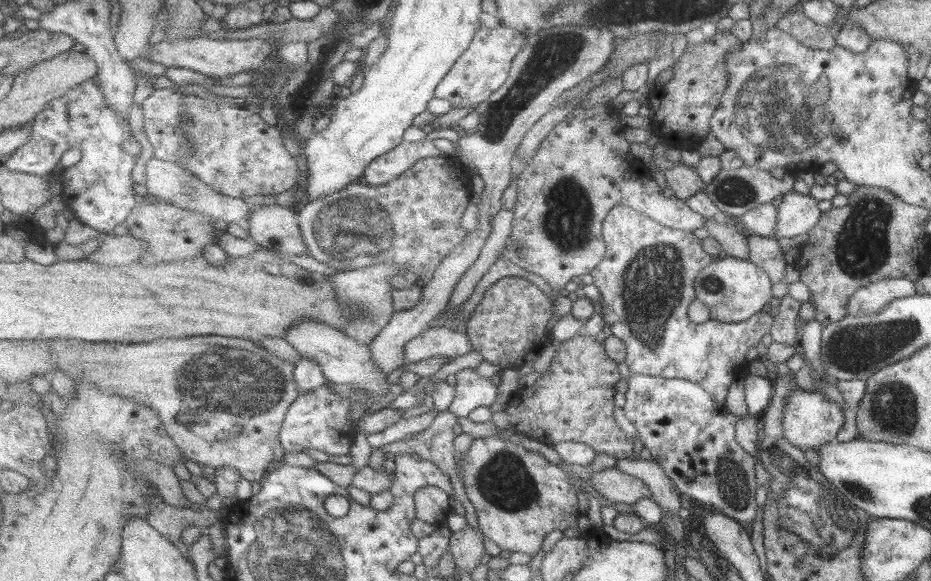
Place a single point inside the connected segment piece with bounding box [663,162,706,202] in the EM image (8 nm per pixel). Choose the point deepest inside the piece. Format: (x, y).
(684, 181)

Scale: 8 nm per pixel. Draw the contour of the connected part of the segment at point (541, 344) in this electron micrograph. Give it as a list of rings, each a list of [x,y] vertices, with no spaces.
[[[508,276],[502,278],[495,286],[488,290],[485,298],[478,306],[478,310],[468,322],[467,328],[472,338],[475,350],[481,353],[485,361],[502,367],[502,370],[516,368],[521,369],[528,363],[534,363],[542,352],[549,346],[554,344],[553,333],[548,334],[548,326],[552,322],[552,318],[556,316],[554,312],[554,304],[556,301],[552,300],[540,286],[536,286],[534,282],[530,282],[524,277]]]

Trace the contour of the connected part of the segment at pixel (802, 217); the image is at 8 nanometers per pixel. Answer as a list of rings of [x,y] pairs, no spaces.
[[[795,190],[787,192],[778,206],[776,238],[792,238],[807,234],[818,222],[822,212],[818,201],[810,194],[800,194]]]

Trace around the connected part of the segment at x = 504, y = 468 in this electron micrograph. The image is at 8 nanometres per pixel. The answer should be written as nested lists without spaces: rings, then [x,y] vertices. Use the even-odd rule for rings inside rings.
[[[478,438],[464,455],[462,468],[481,530],[513,554],[536,556],[550,532],[576,526],[583,514],[578,490],[570,480],[570,472],[550,462],[550,458],[527,450],[515,438]]]

